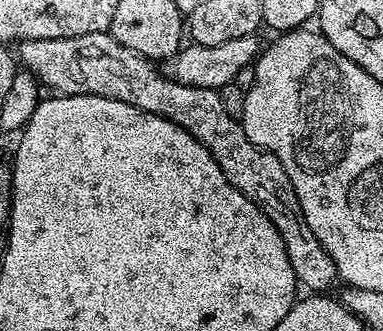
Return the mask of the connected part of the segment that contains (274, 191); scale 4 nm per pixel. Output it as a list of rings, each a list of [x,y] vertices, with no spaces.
[[[105,31],[85,33],[81,37],[57,37],[49,41],[26,39],[18,44],[17,59],[22,70],[34,75],[44,88],[52,87],[55,90],[52,92],[59,95],[109,97],[181,125],[197,137],[205,149],[209,149],[213,161],[217,161],[227,180],[245,193],[245,197],[252,199],[269,221],[273,221],[277,233],[281,233],[281,241],[285,241],[285,253],[289,253],[296,284],[300,288],[308,287],[306,290],[311,293],[332,290],[330,287],[339,279],[337,265],[333,265],[333,257],[325,253],[321,241],[313,237],[313,229],[309,229],[301,213],[289,173],[285,173],[281,161],[277,161],[273,153],[262,151],[249,141],[240,120],[225,113],[218,90],[178,84],[164,75],[152,60],[141,53],[133,53],[133,49],[125,49],[121,41]]]

